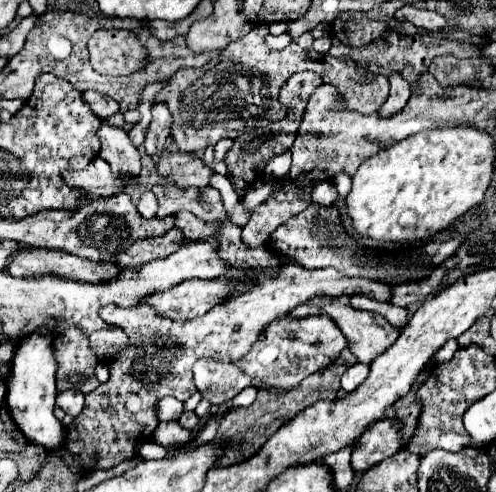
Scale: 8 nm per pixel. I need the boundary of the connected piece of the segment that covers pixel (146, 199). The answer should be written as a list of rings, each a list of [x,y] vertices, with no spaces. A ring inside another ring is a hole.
[[[144,191],[140,201],[138,201],[138,213],[144,217],[144,219],[152,219],[158,211],[158,203],[156,203],[156,197],[152,191]]]

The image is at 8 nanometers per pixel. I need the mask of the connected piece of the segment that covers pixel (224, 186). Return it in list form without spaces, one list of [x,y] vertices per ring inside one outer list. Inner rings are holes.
[[[214,173],[214,175],[210,175],[210,185],[220,191],[222,199],[226,201],[226,209],[234,209],[234,205],[238,203],[240,197],[238,197],[238,193],[234,191],[232,183],[228,181],[228,177],[226,177],[226,175],[220,175],[220,173]]]

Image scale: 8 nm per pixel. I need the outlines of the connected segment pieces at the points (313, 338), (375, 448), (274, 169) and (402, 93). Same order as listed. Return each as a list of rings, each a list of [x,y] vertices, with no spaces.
[[[284,315],[268,323],[268,327],[258,335],[254,347],[234,363],[242,373],[250,375],[252,379],[260,379],[270,387],[290,389],[296,387],[304,377],[316,373],[318,369],[330,365],[342,347],[348,347],[346,337],[334,325],[334,321],[326,315],[308,315],[308,317],[292,317]]]
[[[380,419],[374,425],[370,425],[358,439],[358,443],[352,443],[354,455],[352,455],[352,467],[354,471],[366,471],[372,465],[380,463],[382,459],[394,455],[402,443],[398,435],[400,423],[396,419]]]
[[[290,151],[272,157],[266,165],[266,175],[272,179],[282,179],[288,175],[288,171],[290,171]]]
[[[390,75],[388,79],[390,79],[390,95],[388,95],[386,103],[380,107],[382,117],[388,117],[388,115],[394,115],[396,111],[400,111],[410,97],[410,85],[406,85],[402,75]]]

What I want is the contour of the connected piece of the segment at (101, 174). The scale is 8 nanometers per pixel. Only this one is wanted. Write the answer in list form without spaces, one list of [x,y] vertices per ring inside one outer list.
[[[100,157],[90,161],[88,171],[86,169],[62,171],[62,177],[66,179],[68,185],[80,187],[82,191],[90,191],[98,199],[118,195],[126,189],[126,183],[130,183],[130,179],[126,179],[126,175],[112,175],[110,165]]]

